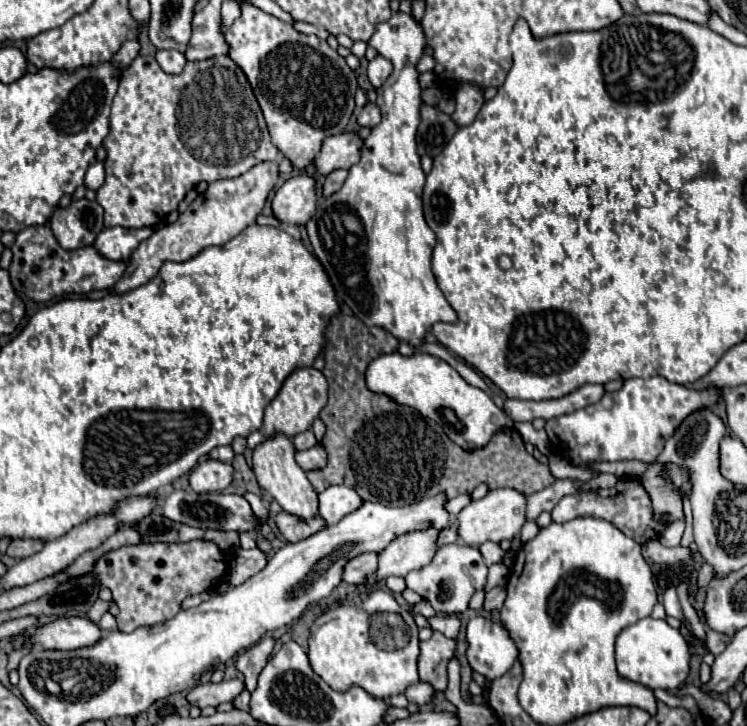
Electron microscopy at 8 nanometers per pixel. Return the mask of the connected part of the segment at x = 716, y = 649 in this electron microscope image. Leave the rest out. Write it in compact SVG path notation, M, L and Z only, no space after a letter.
M712 629L706 631L706 639L704 639L704 647L712 653L712 655L718 655L726 649L726 645L730 643L730 637L728 635L722 635L722 633L714 633Z

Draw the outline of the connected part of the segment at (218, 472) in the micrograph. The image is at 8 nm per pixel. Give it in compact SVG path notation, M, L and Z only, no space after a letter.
M208 459L190 471L190 487L196 493L222 491L232 481L232 465Z

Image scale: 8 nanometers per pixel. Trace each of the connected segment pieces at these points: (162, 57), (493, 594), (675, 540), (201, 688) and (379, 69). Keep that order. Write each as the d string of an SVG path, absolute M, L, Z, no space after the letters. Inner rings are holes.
M164 49L162 51L156 51L156 61L158 61L158 65L166 73L182 73L184 65L188 63L186 57L184 57L184 53L174 51L174 49L170 49L170 51L164 51Z
M494 587L492 591L486 593L484 607L486 607L488 611L492 611L492 609L500 609L502 603L504 603L504 599L506 599L506 589L504 589L504 587Z
M680 519L680 521L674 521L668 529L666 529L666 533L662 533L662 537L660 537L660 543L664 545L664 547L676 547L680 541L682 541L682 535L684 535L684 521Z
M230 679L230 681L222 681L222 683L202 683L202 685L196 685L188 693L188 701L190 701L190 705L198 705L200 709L204 709L208 705L218 707L220 703L234 701L244 689L246 689L246 685L242 679Z
M380 55L374 61L370 61L370 65L368 65L368 79L376 89L380 89L384 85L384 81L390 77L390 73L392 73L390 61Z

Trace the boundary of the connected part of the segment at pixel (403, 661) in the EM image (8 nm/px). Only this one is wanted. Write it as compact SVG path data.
M380 589L372 591L360 609L356 605L338 605L336 609L322 613L314 621L308 645L310 645L308 657L310 657L310 665L312 665L314 673L320 675L334 691L346 691L352 685L360 685L372 697L388 699L390 695L404 693L404 689L408 685L418 683L418 671L416 671L418 625L414 623L414 629L410 629L406 625L406 619L400 611L400 605L386 591L380 591Z

